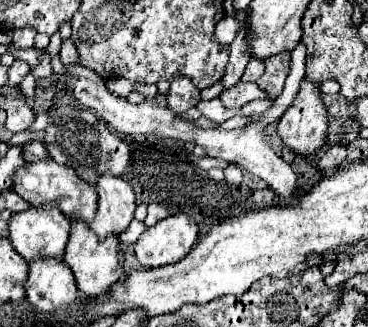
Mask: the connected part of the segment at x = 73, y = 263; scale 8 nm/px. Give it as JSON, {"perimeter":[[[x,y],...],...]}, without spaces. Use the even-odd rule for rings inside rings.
{"perimeter":[[[70,220],[70,226],[72,228],[70,228],[70,238],[68,238],[68,244],[64,250],[64,262],[72,270],[78,290],[82,290],[90,298],[104,296],[108,292],[108,288],[124,274],[118,236],[106,236],[104,240],[100,240],[98,236],[94,236],[94,232],[90,230],[90,226],[84,220]]]}

